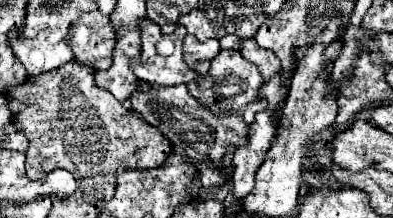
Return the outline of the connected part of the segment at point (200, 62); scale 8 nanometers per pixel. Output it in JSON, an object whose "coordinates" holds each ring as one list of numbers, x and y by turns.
{"coordinates":[[187,34,184,40,184,61,197,73,205,73,211,65,211,59,221,51,217,39,199,42,194,35]]}

